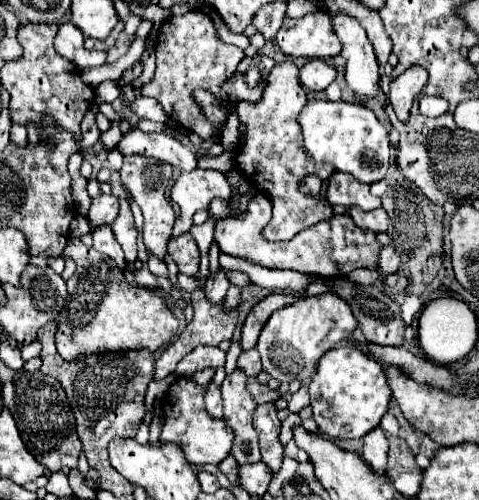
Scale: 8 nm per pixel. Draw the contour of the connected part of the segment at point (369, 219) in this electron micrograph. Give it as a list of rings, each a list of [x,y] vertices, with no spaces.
[[[351,207],[349,217],[353,219],[353,223],[357,223],[357,227],[373,233],[385,233],[389,225],[387,213],[381,207],[373,211],[361,211],[361,207]]]

